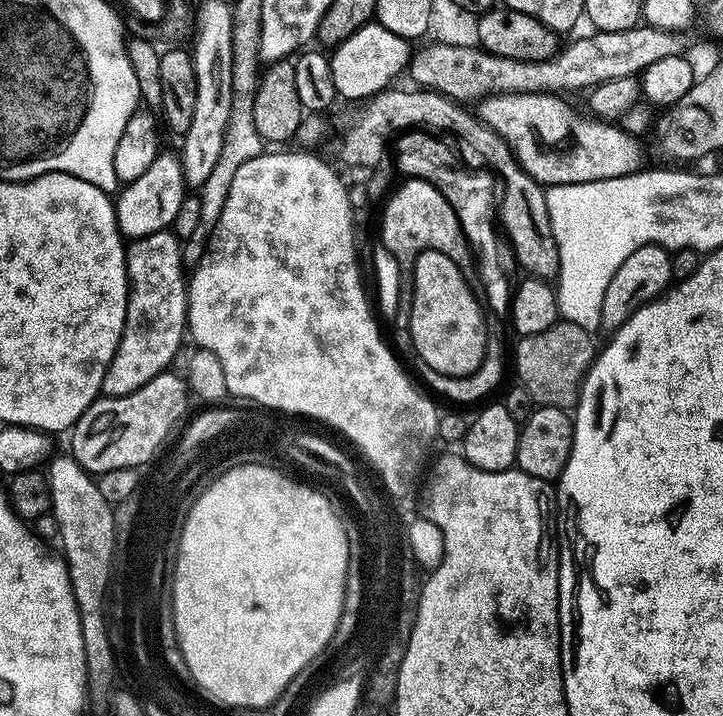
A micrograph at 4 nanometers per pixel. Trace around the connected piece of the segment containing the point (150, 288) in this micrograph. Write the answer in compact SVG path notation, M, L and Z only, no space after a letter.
M172 230L155 232L154 234L146 234L142 238L132 240L126 248L128 254L128 309L126 310L126 322L122 330L122 338L118 342L118 350L114 354L114 358L110 362L110 366L106 370L106 378L102 378L101 393L106 396L125 396L126 394L134 394L134 390L138 390L142 386L146 386L146 382L150 382L150 378L154 378L160 372L165 371L169 367L168 364L180 352L180 343L183 342L184 336L186 340L186 321L188 319L188 290L186 287L186 265L182 255L182 240Z

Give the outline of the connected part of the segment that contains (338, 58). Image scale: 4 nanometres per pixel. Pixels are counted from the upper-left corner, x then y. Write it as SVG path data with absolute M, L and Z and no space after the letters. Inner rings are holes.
M370 23L362 26L350 38L346 38L341 44L335 45L331 53L332 73L334 74L334 86L337 97L355 102L363 102L369 96L375 96L377 92L384 91L393 83L392 80L410 62L409 41L402 39L398 34L390 34L390 30L383 28L381 24Z

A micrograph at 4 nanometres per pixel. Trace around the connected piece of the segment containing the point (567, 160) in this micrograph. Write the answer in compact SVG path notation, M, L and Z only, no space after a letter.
M541 92L489 96L483 101L482 116L508 143L526 174L545 186L629 176L641 167L640 146L633 133L598 118L584 120L564 100L567 99Z

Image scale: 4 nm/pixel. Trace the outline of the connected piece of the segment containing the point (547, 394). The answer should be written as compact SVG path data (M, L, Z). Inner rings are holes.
M561 319L542 334L521 336L516 344L516 376L519 387L525 388L530 398L545 408L571 409L580 398L584 375L597 355L597 345L592 345L593 333Z

